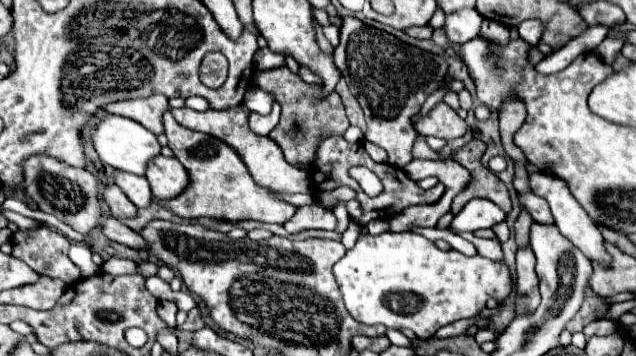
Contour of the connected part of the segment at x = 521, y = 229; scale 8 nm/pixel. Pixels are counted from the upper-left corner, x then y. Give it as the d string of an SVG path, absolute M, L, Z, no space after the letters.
M522 210L522 212L520 212L520 216L518 216L518 220L516 220L516 244L518 244L518 248L528 246L528 232L530 232L530 224L532 224L532 220L530 220L528 212L526 212L526 210Z

